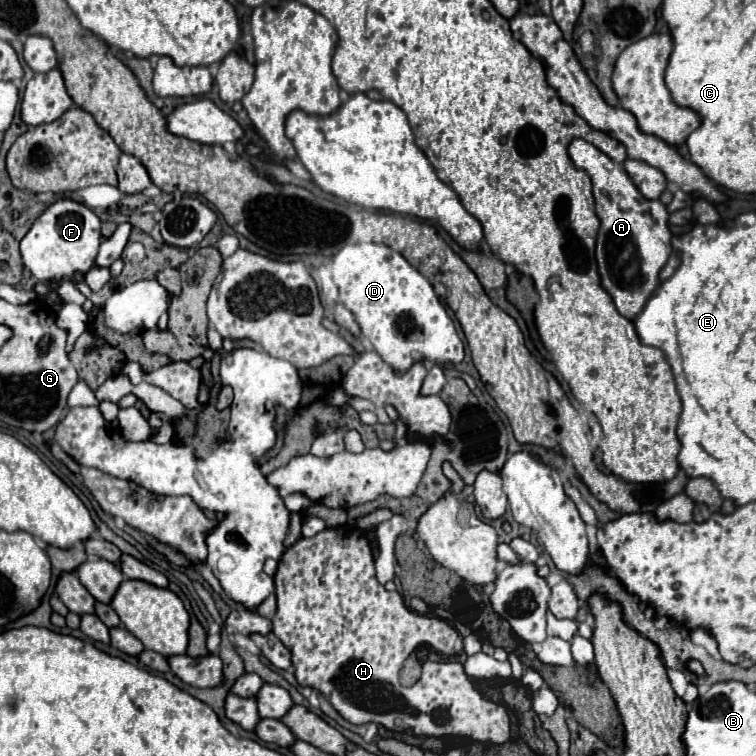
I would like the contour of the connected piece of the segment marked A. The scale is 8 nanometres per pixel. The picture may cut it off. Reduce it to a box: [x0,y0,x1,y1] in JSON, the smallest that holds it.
[568,138,672,320]

